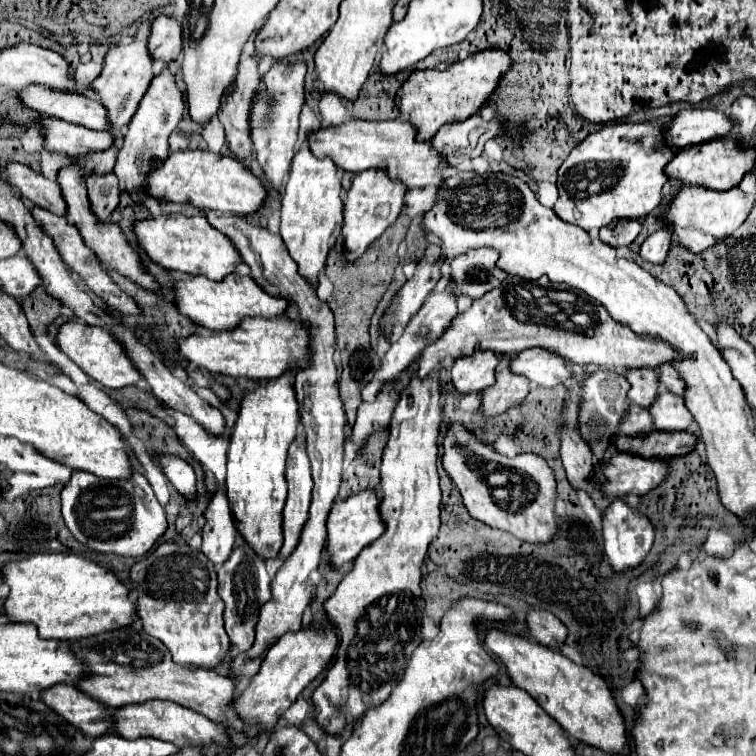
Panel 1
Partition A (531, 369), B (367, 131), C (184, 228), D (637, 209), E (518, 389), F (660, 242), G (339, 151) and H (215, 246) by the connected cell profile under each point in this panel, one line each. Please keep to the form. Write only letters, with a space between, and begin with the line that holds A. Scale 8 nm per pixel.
A
B G
C H
D
E
F

